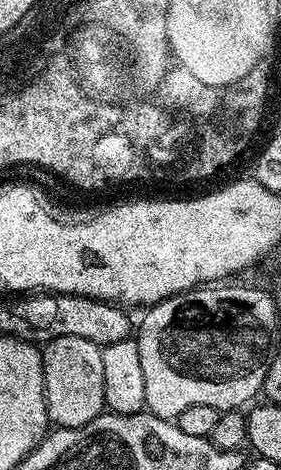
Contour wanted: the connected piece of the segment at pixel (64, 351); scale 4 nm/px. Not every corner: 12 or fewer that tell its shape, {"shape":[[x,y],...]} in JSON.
{"shape":[[91,339],[44,346],[50,422],[78,429],[106,412]]}

